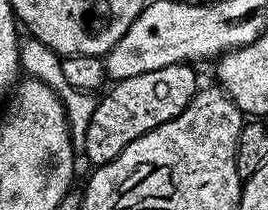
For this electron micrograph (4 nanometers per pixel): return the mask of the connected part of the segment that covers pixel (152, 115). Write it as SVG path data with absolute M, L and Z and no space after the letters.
M190 63L161 66L161 70L149 70L145 74L137 74L137 78L114 81L99 96L99 105L97 110L93 110L89 130L85 130L82 155L87 155L92 160L92 165L107 164L113 158L117 158L117 154L121 154L121 150L125 150L129 142L177 118L177 114L181 114L181 110L189 106L197 91L195 72L191 68L194 67Z

